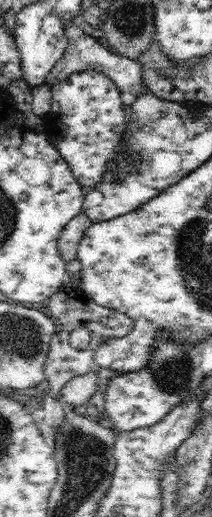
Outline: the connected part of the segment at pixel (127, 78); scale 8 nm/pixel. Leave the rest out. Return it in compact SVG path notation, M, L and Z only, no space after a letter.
M79 19L73 22L65 22L64 28L66 29L68 49L64 56L53 66L45 83L52 85L59 81L65 81L69 75L73 75L73 72L90 68L97 73L103 73L103 75L110 77L123 93L132 93L136 96L143 93L143 85L146 85L146 83L143 81L141 64L137 60L132 60L127 56L121 56L117 52L112 52L106 44L97 41L91 34L85 34L83 29L79 28Z

